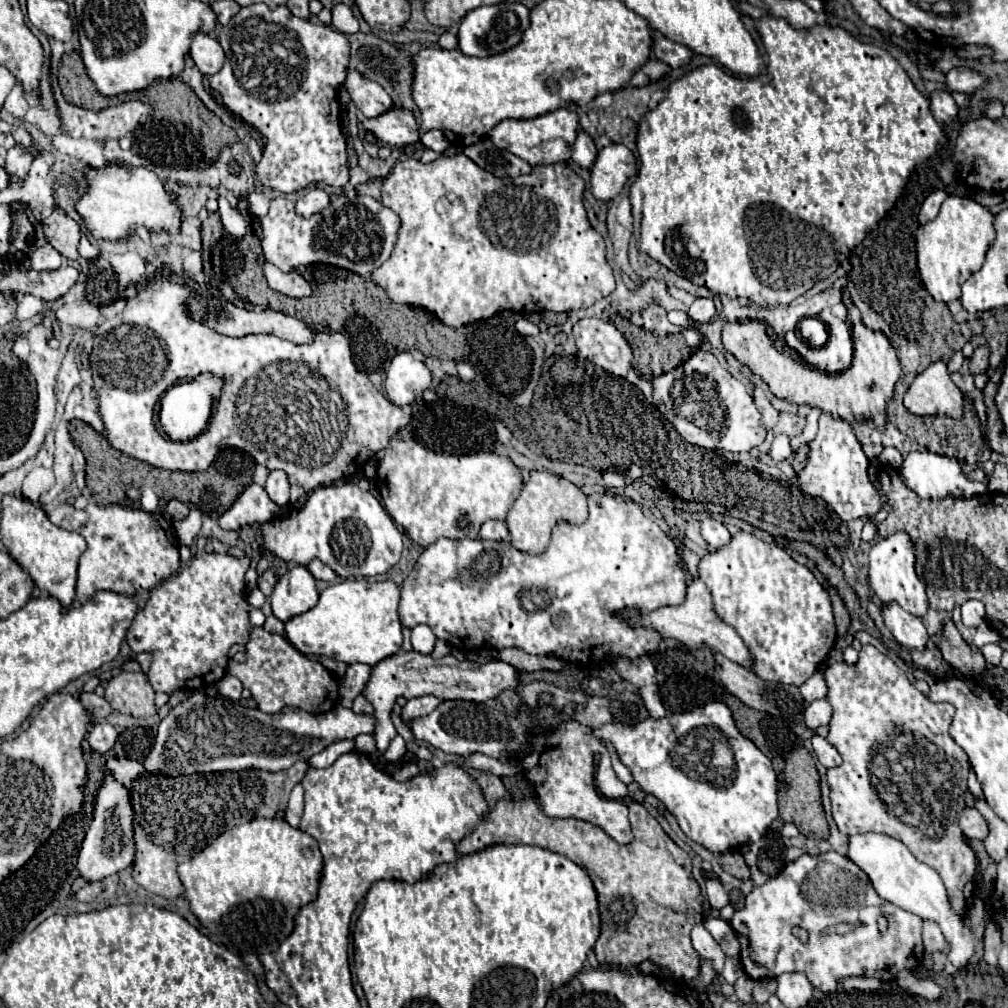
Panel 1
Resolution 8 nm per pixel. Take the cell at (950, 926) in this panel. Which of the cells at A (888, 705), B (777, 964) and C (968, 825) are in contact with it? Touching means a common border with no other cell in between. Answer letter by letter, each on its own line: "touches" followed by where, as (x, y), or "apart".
A: touches (918, 860)
B: touches (877, 892)
C: apart

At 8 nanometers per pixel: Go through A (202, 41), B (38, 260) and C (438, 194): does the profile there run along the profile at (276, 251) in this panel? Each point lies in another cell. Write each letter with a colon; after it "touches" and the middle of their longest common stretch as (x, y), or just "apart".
A: apart
B: apart
C: touches (397, 238)

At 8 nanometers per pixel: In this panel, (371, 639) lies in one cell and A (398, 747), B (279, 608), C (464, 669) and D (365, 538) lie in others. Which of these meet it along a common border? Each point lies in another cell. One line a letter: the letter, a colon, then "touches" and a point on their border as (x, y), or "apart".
A: apart
B: touches (304, 611)
C: touches (385, 658)
D: touches (359, 578)

